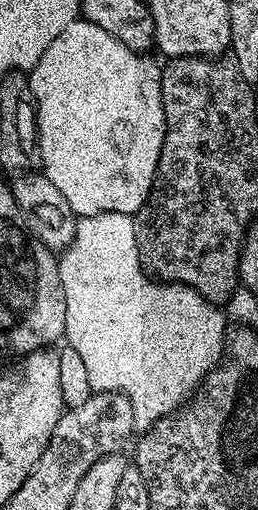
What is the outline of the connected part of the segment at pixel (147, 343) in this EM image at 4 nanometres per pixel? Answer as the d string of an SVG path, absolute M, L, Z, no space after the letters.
M102 211L95 215L85 215L77 222L74 237L70 241L70 245L63 249L60 263L62 289L66 293L64 339L82 357L93 392L127 395L132 406L133 424L136 424L139 419L148 419L149 428L153 427L165 415L171 415L179 411L185 400L195 392L197 386L204 382L205 375L220 362L226 346L226 330L224 331L224 315L216 308L219 306L215 302L205 299L192 287L185 287L182 283L161 283L146 274L138 257L138 245L134 233L135 224L136 221L133 216L110 213L109 211Z

